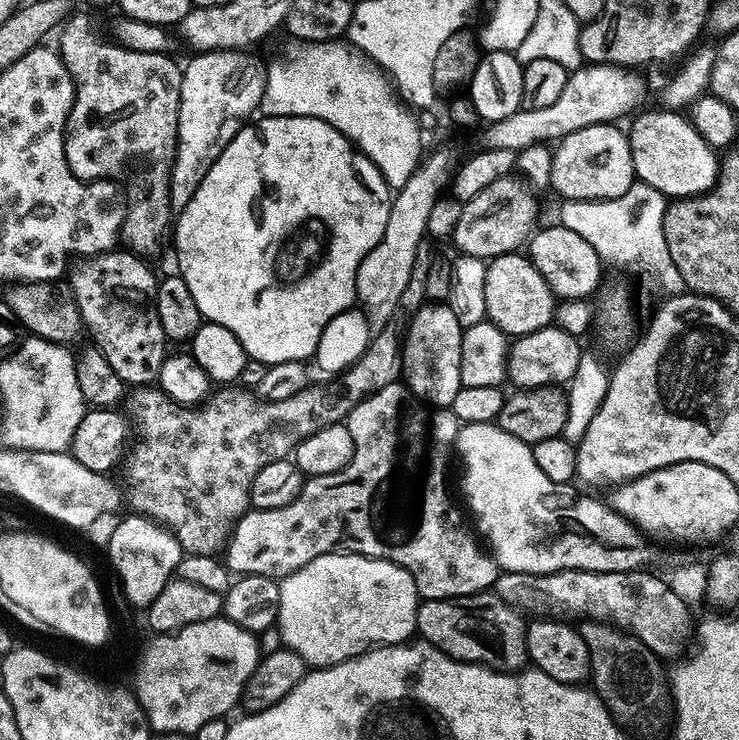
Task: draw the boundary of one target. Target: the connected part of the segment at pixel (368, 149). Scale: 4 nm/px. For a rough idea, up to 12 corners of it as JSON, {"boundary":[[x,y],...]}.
{"boundary":[[324,40],[267,65],[259,115],[334,126],[389,188],[422,131],[383,75]]}

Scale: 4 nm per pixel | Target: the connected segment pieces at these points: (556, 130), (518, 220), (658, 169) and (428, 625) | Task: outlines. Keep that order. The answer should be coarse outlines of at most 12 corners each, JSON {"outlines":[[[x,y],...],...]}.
{"outlines":[[[588,64],[542,110],[554,139],[615,123],[646,92],[635,71]],[[504,177],[463,203],[459,253],[493,260],[537,229],[535,193]],[[687,115],[628,132],[637,181],[665,198],[711,192],[717,153]],[[499,595],[424,600],[416,627],[456,660],[514,672],[528,624]]]}

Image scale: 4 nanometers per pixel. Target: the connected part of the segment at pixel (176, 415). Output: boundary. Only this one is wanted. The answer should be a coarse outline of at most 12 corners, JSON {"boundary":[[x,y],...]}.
{"boundary":[[392,326],[329,384],[132,396],[132,504],[212,556],[254,474],[397,383]]}

